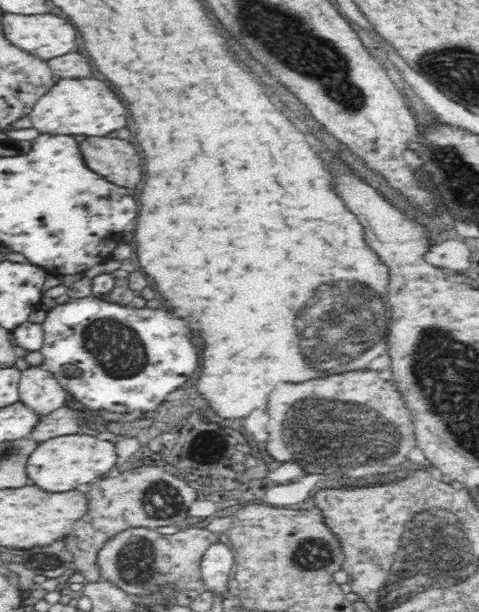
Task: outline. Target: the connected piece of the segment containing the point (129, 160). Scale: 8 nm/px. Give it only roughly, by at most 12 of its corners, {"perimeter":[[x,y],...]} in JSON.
{"perimeter":[[89,137],[81,149],[89,169],[133,189],[141,157],[123,139]]}

